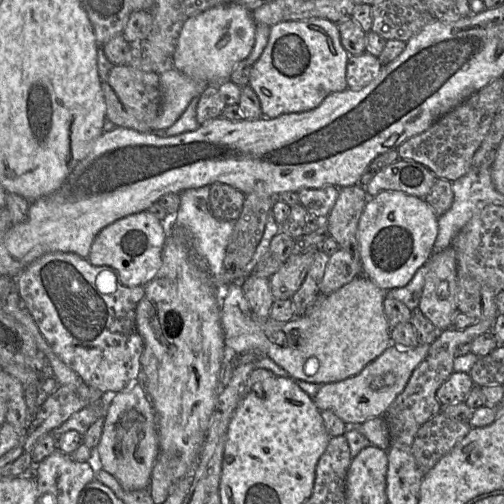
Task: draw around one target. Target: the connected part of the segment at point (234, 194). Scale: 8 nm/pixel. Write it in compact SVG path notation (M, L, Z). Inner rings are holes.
M224 183L210 186L209 202L212 215L220 221L235 222L242 211L245 195Z

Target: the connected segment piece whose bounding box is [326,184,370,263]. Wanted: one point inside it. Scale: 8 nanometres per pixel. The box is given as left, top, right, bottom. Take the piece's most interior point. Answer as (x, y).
(342, 221)

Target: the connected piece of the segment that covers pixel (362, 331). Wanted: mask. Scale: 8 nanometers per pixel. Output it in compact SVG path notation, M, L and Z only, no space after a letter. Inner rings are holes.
M363 274L328 295L323 302L317 302L316 299L305 314L296 315L288 322L278 322L270 318L257 317L248 304L241 284L229 284L221 308L225 346L235 354L260 350L288 372L294 380L320 385L345 380L361 372L392 344L391 328L384 313L385 292Z

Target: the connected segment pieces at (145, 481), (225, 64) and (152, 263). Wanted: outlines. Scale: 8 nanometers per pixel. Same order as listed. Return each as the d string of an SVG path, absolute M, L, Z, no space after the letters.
M139 382L111 396L96 452L101 468L114 476L123 489L138 491L149 488L152 470L159 455L159 437L156 412Z
M226 3L191 16L180 31L173 56L174 69L207 85L230 80L236 64L246 59L255 42L257 24L252 11L241 4Z
M147 211L121 218L102 229L91 246L88 261L108 266L125 287L143 286L159 270L166 241L166 225Z

